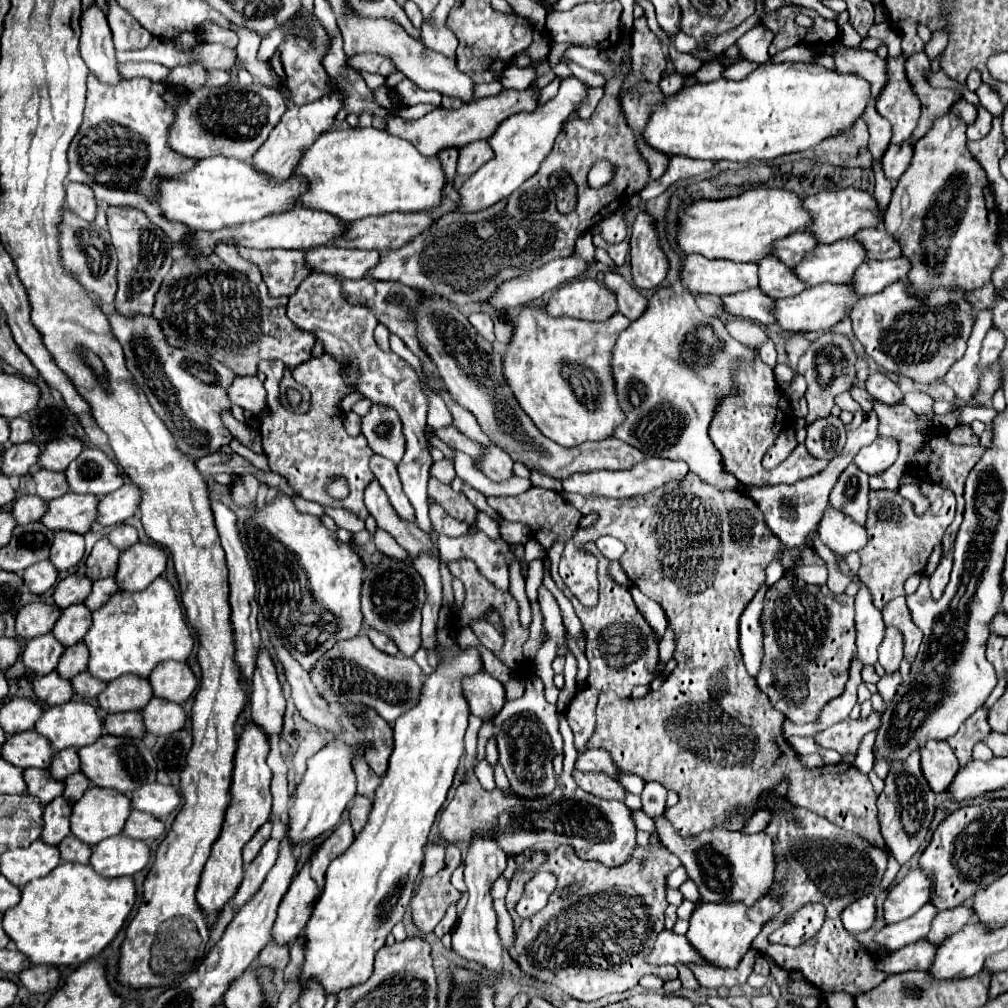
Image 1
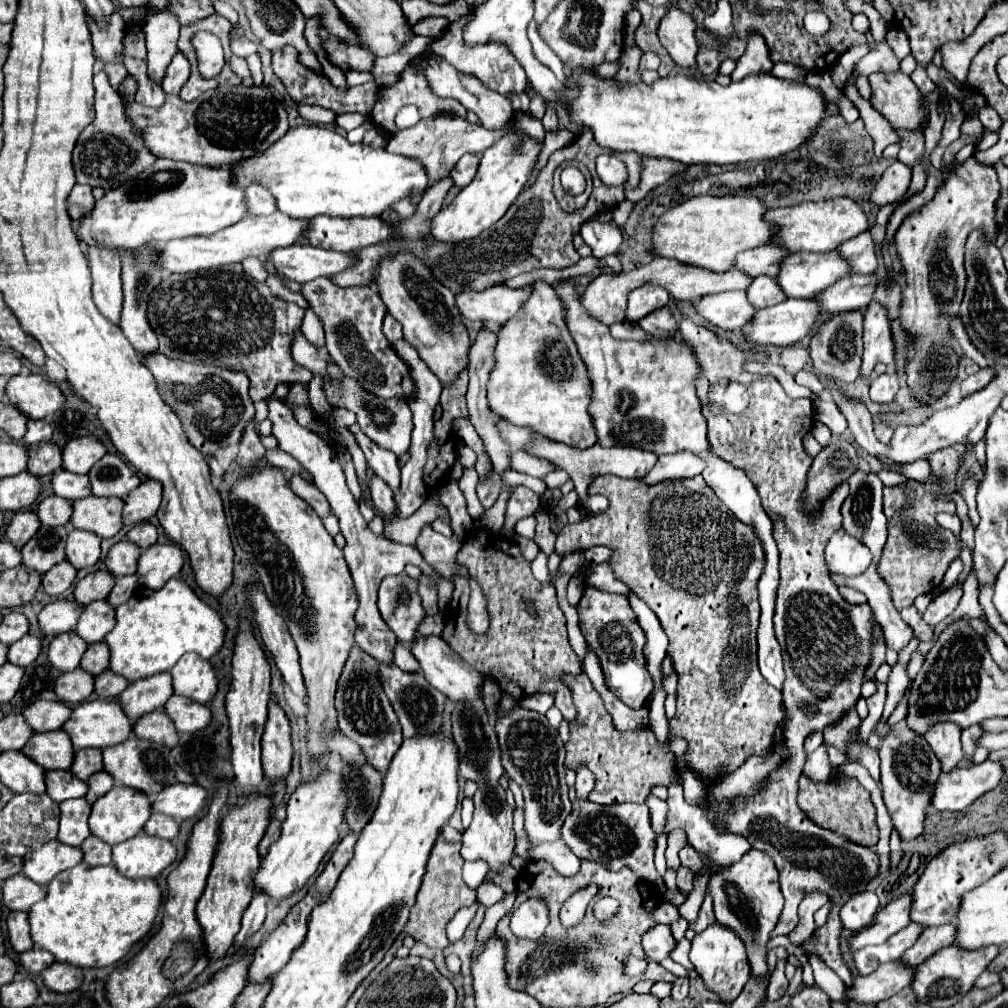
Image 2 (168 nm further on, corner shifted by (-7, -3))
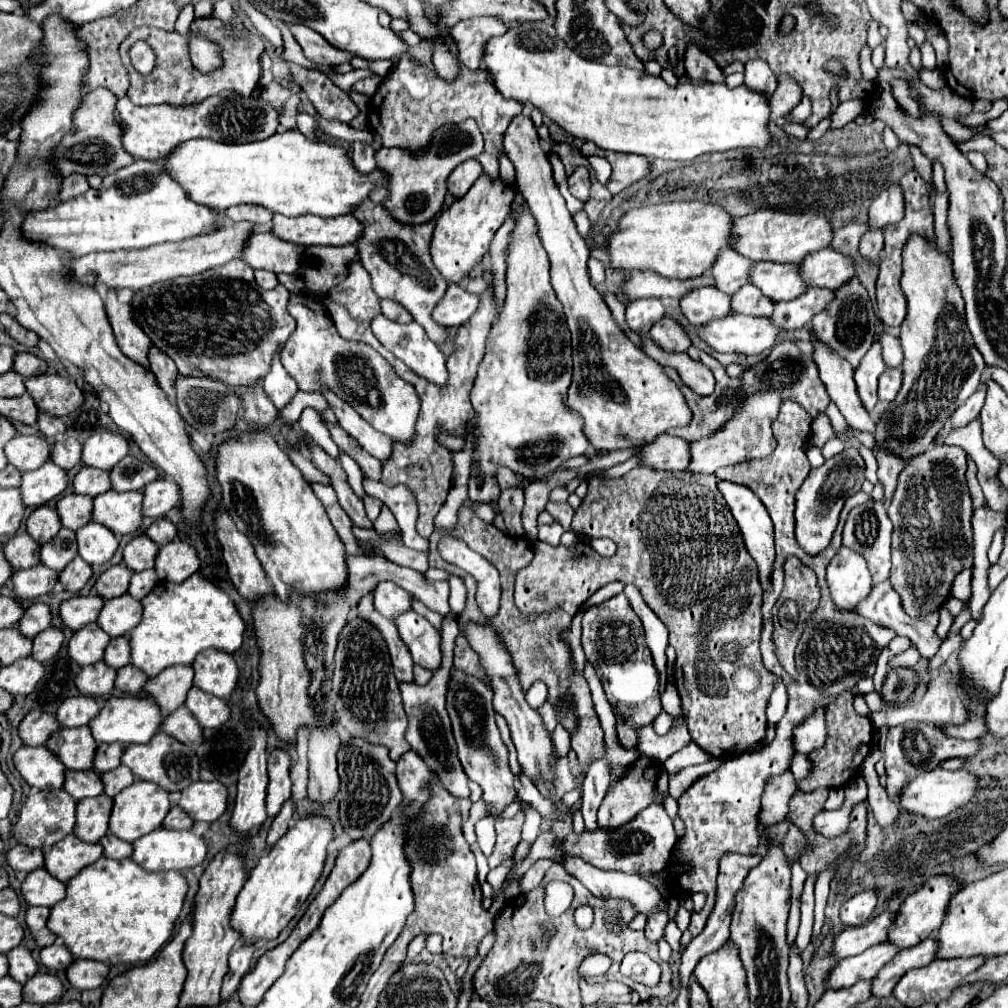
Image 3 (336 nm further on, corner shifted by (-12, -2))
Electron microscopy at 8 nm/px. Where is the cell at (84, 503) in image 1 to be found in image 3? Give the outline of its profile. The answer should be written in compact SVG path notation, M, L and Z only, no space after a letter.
M108 490L94 498L92 520L108 526L116 536L136 532L142 524L142 492Z

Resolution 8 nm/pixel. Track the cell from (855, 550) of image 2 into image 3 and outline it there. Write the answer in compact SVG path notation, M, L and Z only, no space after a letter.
M844 546L832 558L826 580L836 608L844 612L854 612L872 590L872 578L864 566L864 558Z

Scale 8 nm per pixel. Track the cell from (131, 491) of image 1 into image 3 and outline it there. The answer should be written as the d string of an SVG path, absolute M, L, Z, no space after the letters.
M158 478L144 488L144 508L142 514L150 518L160 518L170 512L180 502L180 488L170 478Z

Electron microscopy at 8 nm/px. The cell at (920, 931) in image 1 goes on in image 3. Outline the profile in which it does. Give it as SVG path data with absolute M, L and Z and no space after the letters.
M882 942L880 946L872 946L856 958L844 958L830 970L824 980L824 988L842 990L854 986L860 980L872 980L876 972L896 956L896 952L896 946L892 946L890 942Z

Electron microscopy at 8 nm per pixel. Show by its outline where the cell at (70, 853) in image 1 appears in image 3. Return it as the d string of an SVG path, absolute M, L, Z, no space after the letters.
M112 832L104 834L104 838L100 840L100 844L104 846L104 856L106 858L122 860L122 858L130 858L132 856L132 844L116 838Z

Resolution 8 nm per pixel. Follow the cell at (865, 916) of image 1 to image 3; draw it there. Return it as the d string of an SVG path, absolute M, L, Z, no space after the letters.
M866 890L848 898L840 908L840 920L844 926L860 926L868 922L870 914L876 908L876 892Z

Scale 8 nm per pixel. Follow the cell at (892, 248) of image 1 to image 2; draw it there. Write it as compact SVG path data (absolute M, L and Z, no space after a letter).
M865 231L863 235L857 235L855 239L849 239L837 251L841 255L847 255L847 259L851 259L851 273L865 275L877 269L877 251L875 251L875 243L869 231Z

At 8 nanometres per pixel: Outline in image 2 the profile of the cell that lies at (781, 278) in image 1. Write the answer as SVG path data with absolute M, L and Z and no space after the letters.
M769 275L755 277L753 283L751 283L751 287L747 289L747 297L751 299L753 307L757 307L757 309L771 307L771 305L777 305L777 303L781 303L781 301L787 299L787 295L779 287L777 279L769 277Z

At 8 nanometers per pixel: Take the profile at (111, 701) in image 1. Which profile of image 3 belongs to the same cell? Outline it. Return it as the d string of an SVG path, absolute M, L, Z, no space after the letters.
M172 666L168 670L162 670L156 678L150 678L144 690L156 702L160 702L164 714L168 714L184 704L186 694L192 688L192 680L194 680L192 666Z

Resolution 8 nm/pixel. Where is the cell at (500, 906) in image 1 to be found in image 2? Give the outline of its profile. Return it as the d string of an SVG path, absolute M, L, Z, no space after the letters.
M481 883L476 890L477 900L486 907L501 901L505 895L504 891L493 883Z

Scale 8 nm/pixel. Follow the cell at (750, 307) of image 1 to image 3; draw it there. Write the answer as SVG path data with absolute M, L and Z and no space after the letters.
M700 286L680 298L680 310L690 324L704 326L708 318L722 318L724 314L730 314L728 302L728 294L720 294L720 290L712 286Z

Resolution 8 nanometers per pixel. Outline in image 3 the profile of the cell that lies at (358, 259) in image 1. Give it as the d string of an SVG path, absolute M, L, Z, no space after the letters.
M254 228L246 240L240 260L244 260L254 270L296 274L296 270L300 268L300 250L304 250L304 246L284 242L270 230Z

